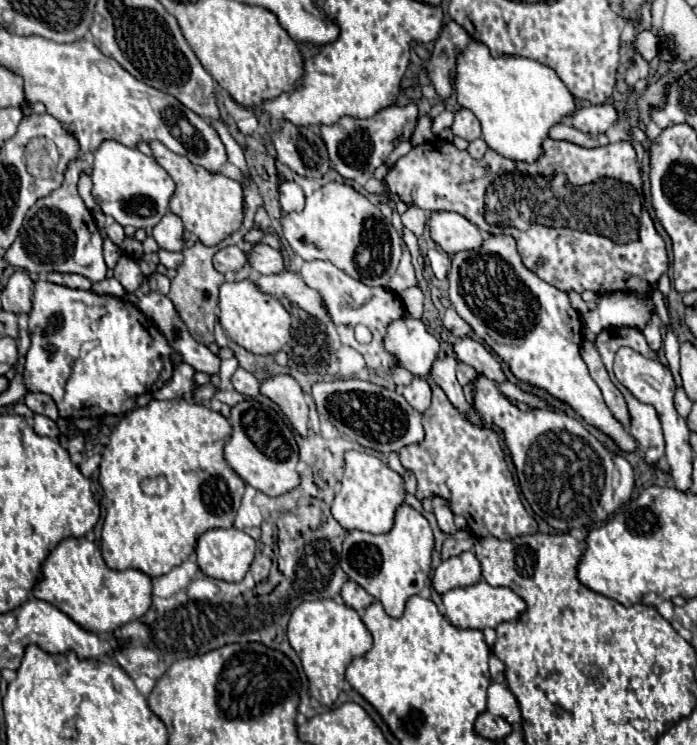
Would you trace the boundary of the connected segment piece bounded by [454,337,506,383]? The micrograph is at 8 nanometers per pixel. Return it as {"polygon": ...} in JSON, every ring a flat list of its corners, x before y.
{"polygon":[[464,337,464,339,458,339,454,343,454,353,456,353,456,359,474,367,480,375,486,375,488,379,500,383,500,381,506,381,502,369,500,369,500,363,494,359,494,355,478,341,470,339,470,337]]}

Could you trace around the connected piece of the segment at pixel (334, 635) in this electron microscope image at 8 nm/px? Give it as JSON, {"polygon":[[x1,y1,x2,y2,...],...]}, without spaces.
{"polygon":[[334,599,300,603,292,611,288,623,288,641,302,659,302,667,310,681,310,695,322,705,332,705,338,699,344,685,346,667,352,659,362,657,372,647,372,635,360,615,352,607,336,603]]}

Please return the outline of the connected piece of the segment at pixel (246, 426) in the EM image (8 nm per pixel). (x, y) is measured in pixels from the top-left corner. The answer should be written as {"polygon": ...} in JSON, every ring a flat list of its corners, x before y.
{"polygon":[[246,399,232,407,230,415,232,437,224,447,224,457,228,465,254,489,266,495,282,495,300,485,298,465,298,445,292,429,284,423,284,417,276,405,260,399]]}

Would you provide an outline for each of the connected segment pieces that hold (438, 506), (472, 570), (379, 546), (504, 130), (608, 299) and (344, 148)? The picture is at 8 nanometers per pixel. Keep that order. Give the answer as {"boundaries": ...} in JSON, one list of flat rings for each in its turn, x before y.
{"boundaries":[[[434,497,434,499,432,499,432,505,434,505,434,515,436,515,436,519,438,519,440,529,442,529,444,533,448,533,448,535,456,533,454,515,452,515,448,503,446,503,444,499,440,499,440,497]],[[464,551,452,559,442,561,442,565,434,571,432,585,438,593,446,593,456,587,468,587,482,579,480,561,472,551]],[[404,503,396,511,396,523,390,533,372,535,364,531,350,531,342,545,340,565,352,581,356,581,384,605,390,617,402,617,406,601,412,595,418,595,424,585,428,585,432,569,432,549,434,535,428,519]],[[474,39,456,55,454,91,458,105,470,109,480,121,486,145,508,159,526,163,540,157,548,129,576,109,572,93,550,67,516,55,492,57,488,47]],[[606,293,602,301,584,315,584,337,596,339,602,329,608,327,636,327,644,329,654,315,654,305,648,295,638,293]],[[410,103,406,107,392,105,392,107,386,107,386,109,380,109,372,119,344,117,336,125,320,127,320,133,322,133,322,139,328,147,332,167,344,179,356,179,362,173,374,173,374,169,380,167,388,159,388,155,394,151,396,139,398,139,398,143,402,139,408,141,414,127,416,127,416,119,418,119,418,109,416,109,414,103]]]}

